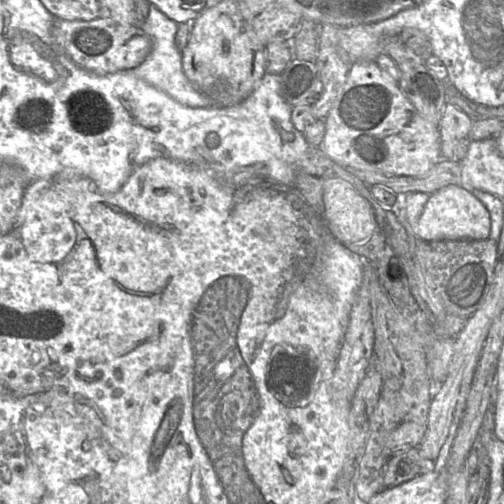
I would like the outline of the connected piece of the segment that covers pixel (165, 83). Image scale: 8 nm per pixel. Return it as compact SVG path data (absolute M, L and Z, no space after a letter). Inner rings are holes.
M151 4L147 19L142 24L137 25L151 38L152 50L143 62L133 69L135 75L183 105L201 108L211 107L213 105L211 98L198 90L183 71L182 51L175 43L178 23Z

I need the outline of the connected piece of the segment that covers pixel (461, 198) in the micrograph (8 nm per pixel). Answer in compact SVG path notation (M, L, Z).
M450 185L430 194L415 229L415 235L423 241L487 239L490 237L490 231L490 214L483 203L462 185Z

